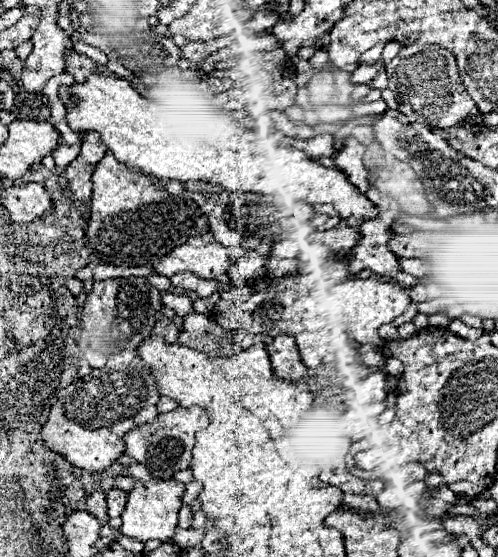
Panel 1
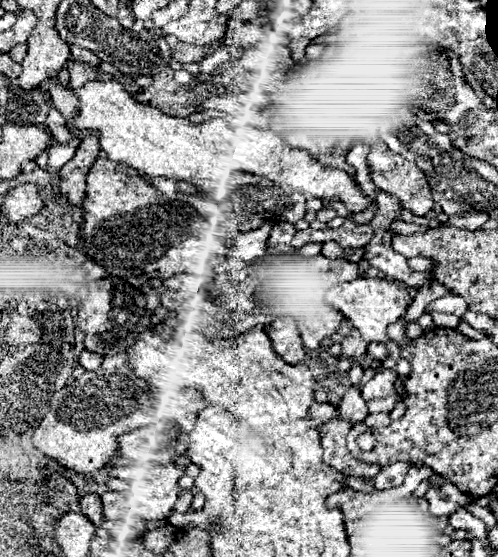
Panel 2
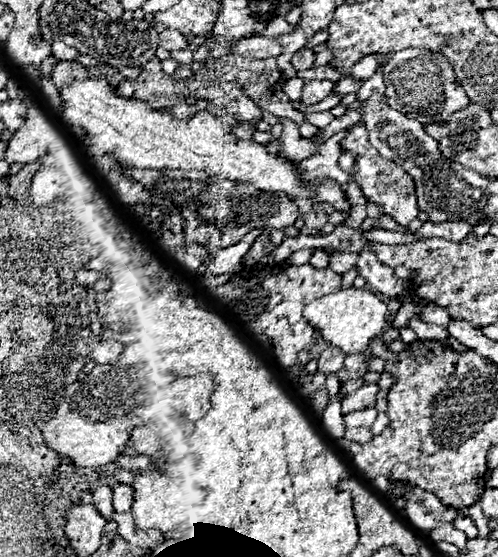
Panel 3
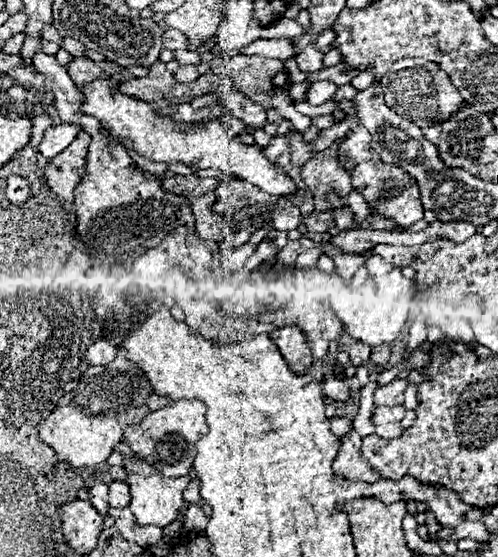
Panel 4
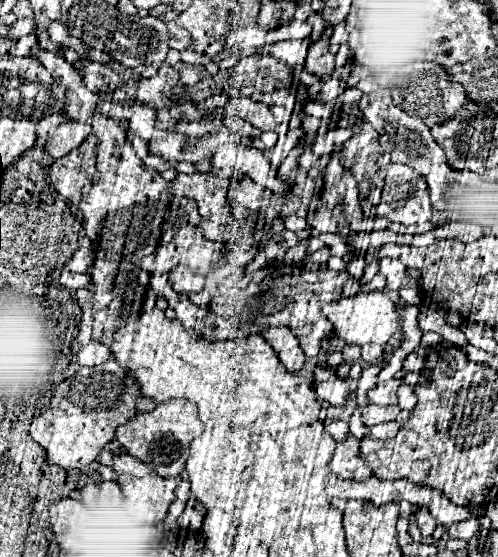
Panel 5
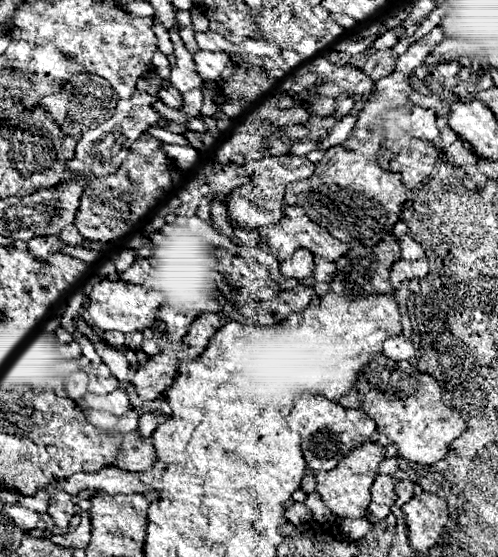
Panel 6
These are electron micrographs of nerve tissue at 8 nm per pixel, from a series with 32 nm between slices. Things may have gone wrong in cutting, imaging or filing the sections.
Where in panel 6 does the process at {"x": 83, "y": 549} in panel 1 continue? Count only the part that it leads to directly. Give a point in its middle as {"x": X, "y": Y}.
{"x": 425, "y": 515}

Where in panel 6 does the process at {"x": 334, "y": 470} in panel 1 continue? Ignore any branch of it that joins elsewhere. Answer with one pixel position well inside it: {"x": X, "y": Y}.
{"x": 137, "y": 455}

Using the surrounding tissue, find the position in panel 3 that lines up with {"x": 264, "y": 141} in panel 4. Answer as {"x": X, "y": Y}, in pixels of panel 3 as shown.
{"x": 260, "y": 139}

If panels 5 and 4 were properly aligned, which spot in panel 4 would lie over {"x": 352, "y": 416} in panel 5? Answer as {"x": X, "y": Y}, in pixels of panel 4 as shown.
{"x": 360, "y": 416}

